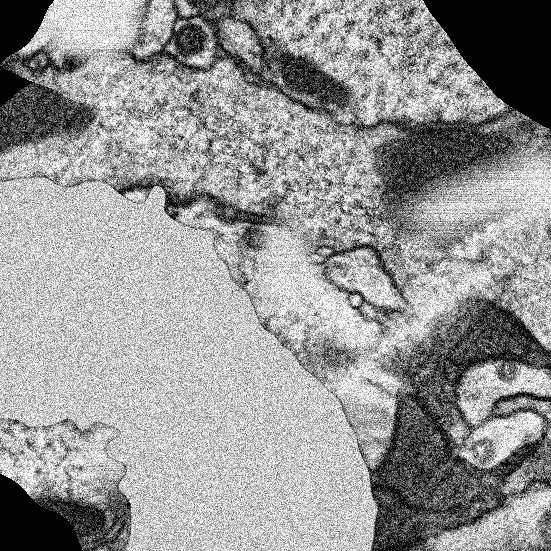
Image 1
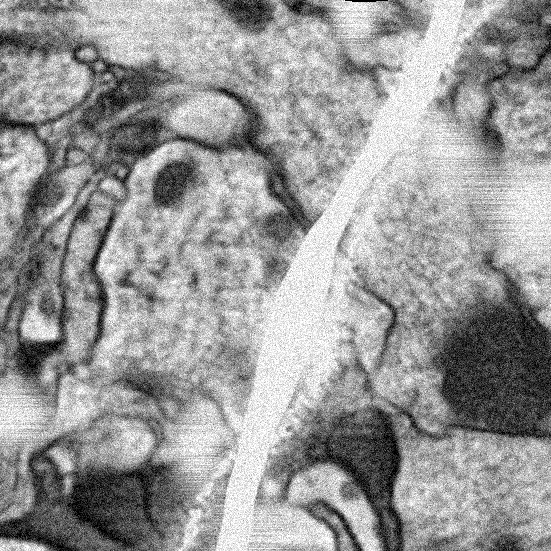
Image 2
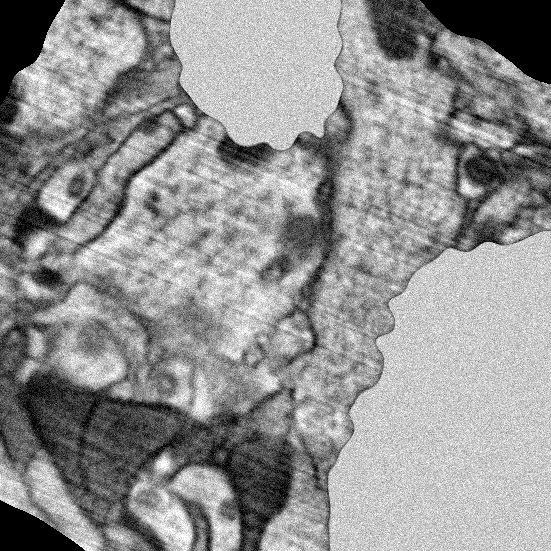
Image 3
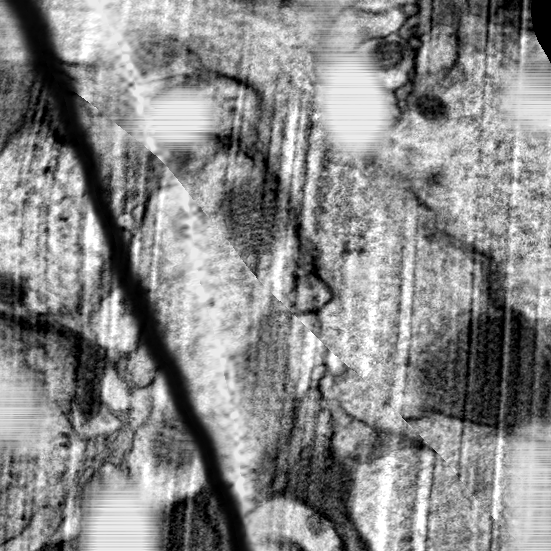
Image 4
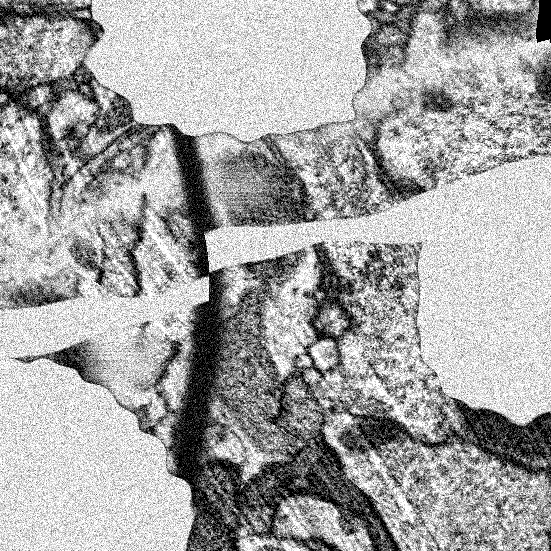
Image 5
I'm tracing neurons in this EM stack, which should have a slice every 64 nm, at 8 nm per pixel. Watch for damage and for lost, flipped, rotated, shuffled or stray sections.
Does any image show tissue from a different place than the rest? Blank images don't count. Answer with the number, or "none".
none

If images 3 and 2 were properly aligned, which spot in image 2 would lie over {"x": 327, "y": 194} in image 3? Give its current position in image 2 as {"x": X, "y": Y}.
{"x": 280, "y": 184}

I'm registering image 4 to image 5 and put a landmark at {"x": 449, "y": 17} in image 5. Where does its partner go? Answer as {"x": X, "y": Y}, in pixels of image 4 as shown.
{"x": 463, "y": 0}

